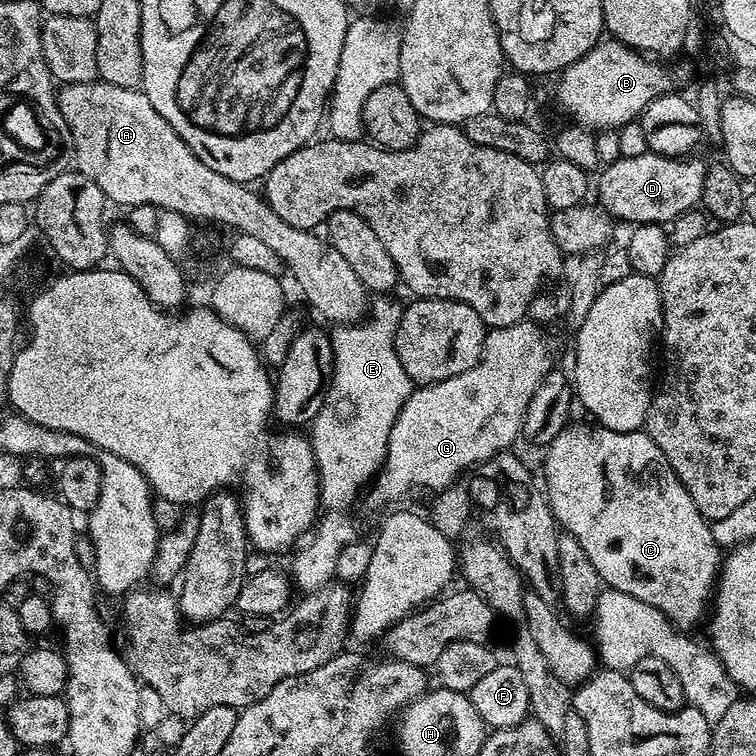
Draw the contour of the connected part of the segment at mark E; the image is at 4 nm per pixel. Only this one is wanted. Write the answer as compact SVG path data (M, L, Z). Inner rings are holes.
M380 294L371 301L370 318L355 324L341 324L331 329L332 375L324 405L310 421L310 443L316 459L316 471L320 474L320 503L329 513L340 514L356 500L360 491L373 483L380 469L385 467L390 430L410 394L414 390L412 379L406 374L396 353L396 331L402 304L391 300L392 296Z

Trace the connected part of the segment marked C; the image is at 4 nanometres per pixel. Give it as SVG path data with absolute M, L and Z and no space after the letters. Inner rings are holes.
M572 422L549 442L546 452L548 452L548 457L545 458L544 464L548 467L548 488L546 487L548 505L552 507L557 525L574 538L578 538L582 550L586 550L586 558L590 558L590 562L594 562L594 570L598 570L601 581L609 588L622 590L622 594L642 598L642 602L657 608L666 619L671 620L681 630L692 630L688 628L694 627L700 619L703 621L709 615L710 601L713 599L716 581L720 574L722 547L714 540L709 528L709 521L705 520L703 514L698 510L698 506L694 506L694 498L690 498L690 494L686 490L686 486L682 486L678 474L674 474L670 462L666 462L666 454L662 454L662 450L658 450L658 446L649 438L648 433L643 430L619 432L602 428L595 422Z

